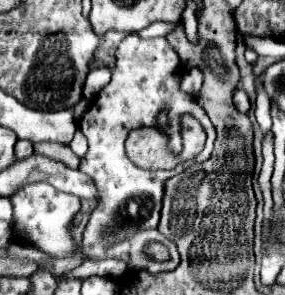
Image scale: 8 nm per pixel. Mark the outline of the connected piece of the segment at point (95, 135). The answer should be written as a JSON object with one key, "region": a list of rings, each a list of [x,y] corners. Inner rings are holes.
{"region":[[[127,34],[117,50],[115,50],[115,68],[113,68],[113,78],[111,82],[99,92],[91,108],[85,112],[85,116],[79,122],[81,132],[89,140],[89,152],[81,160],[79,170],[91,176],[99,188],[99,206],[93,210],[91,220],[85,228],[83,240],[81,240],[81,250],[89,254],[93,260],[101,258],[121,258],[129,262],[129,268],[145,268],[147,272],[159,274],[173,270],[179,264],[179,252],[177,246],[167,240],[165,236],[157,234],[157,242],[169,248],[169,258],[167,260],[155,260],[153,256],[147,256],[143,250],[105,250],[121,240],[127,240],[135,236],[141,230],[157,230],[159,216],[161,216],[161,206],[163,206],[163,196],[165,196],[165,182],[177,174],[181,174],[187,166],[177,166],[175,170],[143,170],[137,168],[125,154],[125,140],[131,130],[135,128],[175,128],[175,130],[165,130],[169,138],[181,138],[179,134],[179,118],[181,114],[189,112],[191,116],[203,124],[203,130],[207,134],[207,142],[203,152],[197,156],[197,164],[205,162],[211,156],[213,150],[213,140],[215,140],[215,128],[203,108],[199,108],[195,96],[185,94],[179,84],[183,78],[183,64],[177,56],[177,52],[171,48],[171,44],[165,38],[141,38],[139,34]],[[161,112],[167,112],[169,126],[159,126],[157,118]],[[137,256],[139,262],[133,262]]]}

